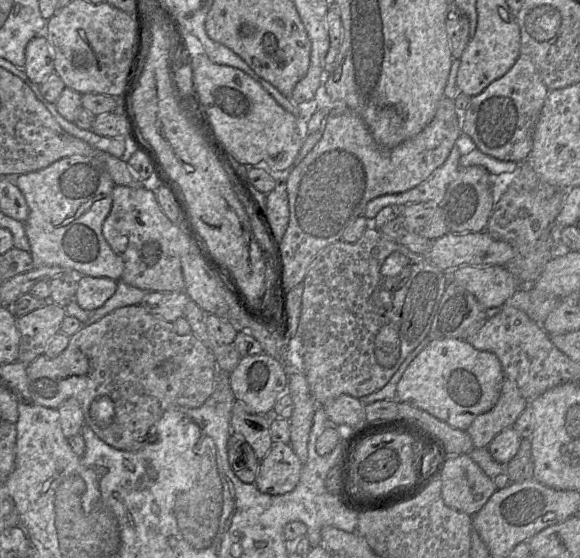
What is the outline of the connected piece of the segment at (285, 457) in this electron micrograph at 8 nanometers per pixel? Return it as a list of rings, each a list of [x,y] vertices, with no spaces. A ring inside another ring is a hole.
[[[273,443],[260,461],[255,486],[264,494],[283,495],[297,485],[302,463],[289,443]]]

